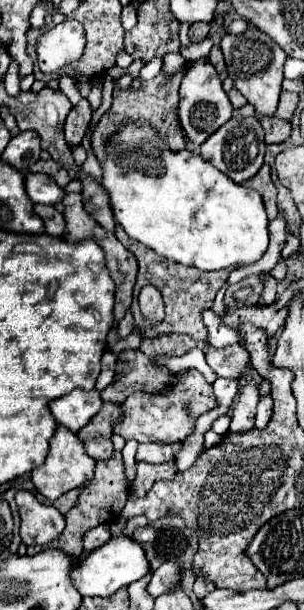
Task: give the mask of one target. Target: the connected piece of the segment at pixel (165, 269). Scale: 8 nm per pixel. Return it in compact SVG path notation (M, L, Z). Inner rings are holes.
M116 226L116 238L136 256L138 260L138 278L136 278L136 288L134 294L138 298L138 292L142 286L146 284L154 284L164 298L166 304L166 318L156 324L158 332L156 334L172 334L172 332L180 332L180 334L188 334L198 342L208 342L208 330L202 322L202 310L204 308L212 308L214 304L214 296L220 290L222 284L228 282L228 276L234 268L226 268L226 272L198 272L198 268L188 268L182 264L174 264L172 260L166 260L162 256L158 256L154 250L138 244L136 240L130 240L130 236L126 236L126 232Z

